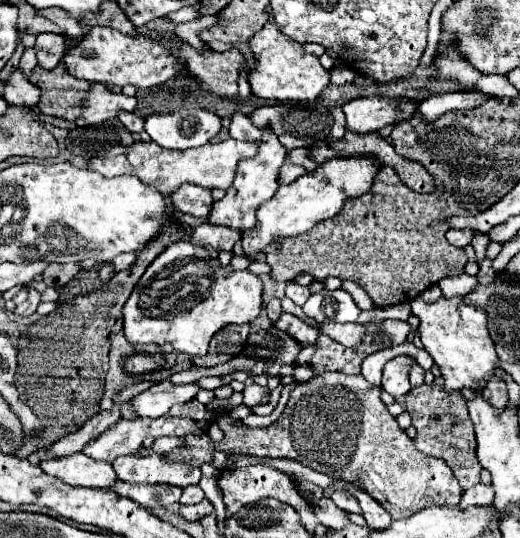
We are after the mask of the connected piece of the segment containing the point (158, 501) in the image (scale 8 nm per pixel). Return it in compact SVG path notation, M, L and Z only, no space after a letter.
M116 480L114 486L110 486L112 492L118 492L120 496L132 498L134 502L138 502L140 506L154 510L160 506L170 506L174 504L182 490L178 490L178 486L134 486L134 484L126 484L122 480Z

